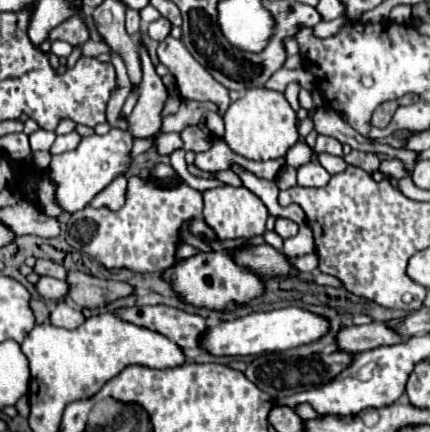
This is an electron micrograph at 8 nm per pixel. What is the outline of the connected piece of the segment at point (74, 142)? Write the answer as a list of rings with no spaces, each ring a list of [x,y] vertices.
[[[70,132],[66,136],[58,136],[56,142],[50,148],[50,154],[62,154],[62,152],[74,150],[78,146],[78,142],[80,142],[80,134],[78,132]]]

